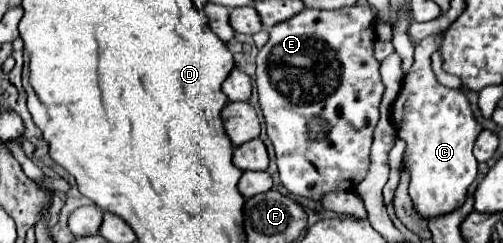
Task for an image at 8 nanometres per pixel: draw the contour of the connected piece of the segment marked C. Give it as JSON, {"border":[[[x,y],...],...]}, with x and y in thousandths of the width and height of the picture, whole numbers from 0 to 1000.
{"border":[[[881,128],[825,185],[825,251],[801,325],[801,358],[777,440],[777,498],[789,556],[805,580],[801,679],[813,704],[813,802],[837,893],[857,901],[905,868],[920,844],[932,761],[948,728],[948,654],[940,646],[944,564],[956,514],[940,481],[932,407],[917,366],[893,366],[869,342],[857,284],[857,218],[873,202]]]}

